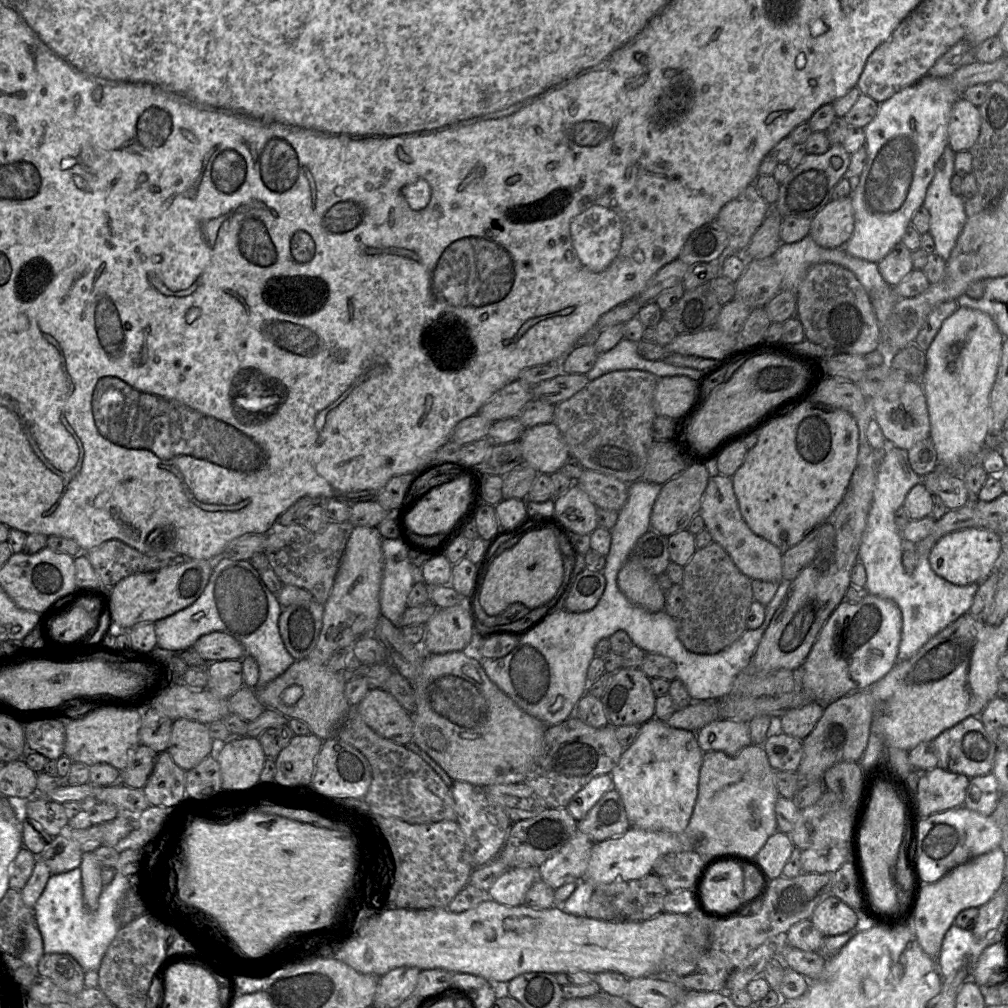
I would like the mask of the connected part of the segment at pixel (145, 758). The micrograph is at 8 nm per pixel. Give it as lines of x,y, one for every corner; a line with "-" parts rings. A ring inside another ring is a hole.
139,745
130,764
121,772
120,781
128,787
142,789
154,768
158,753
146,745

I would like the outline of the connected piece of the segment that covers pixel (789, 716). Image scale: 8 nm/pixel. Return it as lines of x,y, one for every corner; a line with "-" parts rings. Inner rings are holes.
811,702
801,707
790,709
781,716
783,733
803,741
822,717
824,707
819,703

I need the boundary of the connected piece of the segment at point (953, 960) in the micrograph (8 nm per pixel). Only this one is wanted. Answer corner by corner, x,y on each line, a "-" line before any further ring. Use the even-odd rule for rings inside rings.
953,924
949,928
949,930
946,932
946,934
943,938
941,951
937,958
937,963
940,968
940,975
942,976
942,978
946,978
953,971
957,971
962,965
971,965
971,979
972,979
972,972
973,972
974,968
976,967
976,963
977,963
980,955
985,950
985,946
990,946
993,944
995,944
993,939
977,939
974,936
972,930
965,930
965,929
962,929
962,928
958,927
957,925

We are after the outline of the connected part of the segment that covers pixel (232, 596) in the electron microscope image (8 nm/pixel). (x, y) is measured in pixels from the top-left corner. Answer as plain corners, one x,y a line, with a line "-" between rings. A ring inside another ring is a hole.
219,557
199,598
188,607
154,623
157,646
166,650
184,650
192,647
202,635
225,632
244,646
247,655
255,658
259,666
259,680
255,688
262,688
296,661
285,648
279,632
282,610
277,595
267,588
249,560

